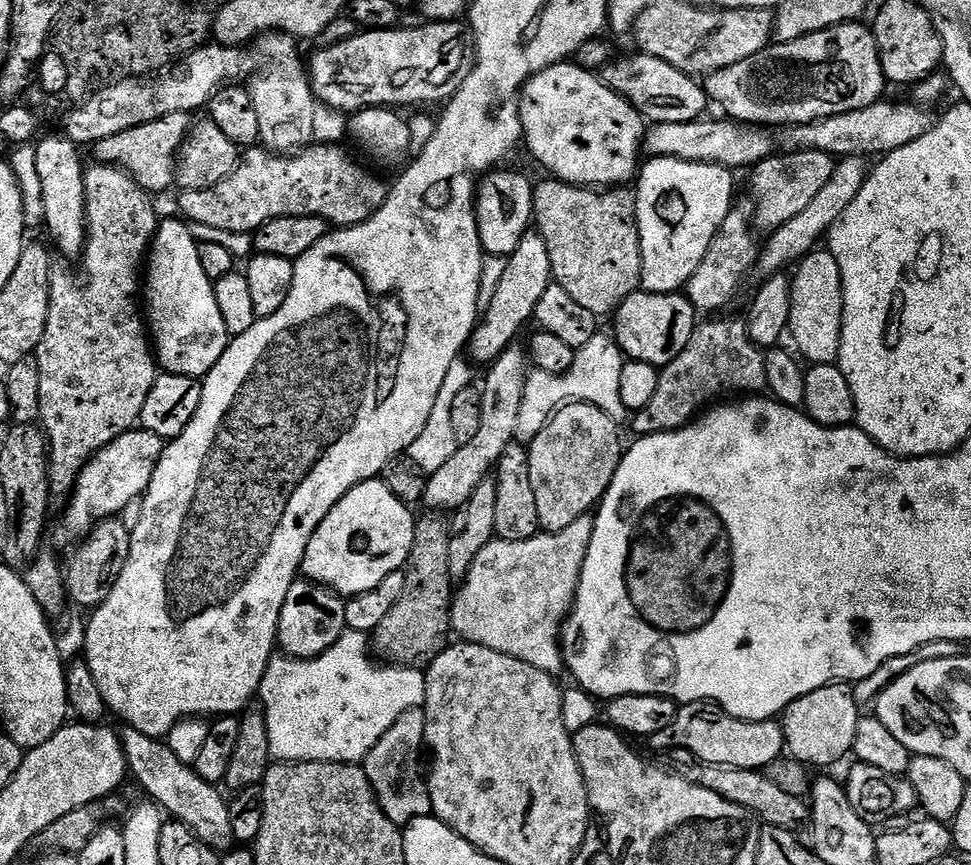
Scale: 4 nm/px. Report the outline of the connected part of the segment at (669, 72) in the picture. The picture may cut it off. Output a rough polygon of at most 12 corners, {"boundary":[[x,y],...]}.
{"boundary":[[635,54],[600,81],[652,124],[694,122],[710,108],[697,77]]}

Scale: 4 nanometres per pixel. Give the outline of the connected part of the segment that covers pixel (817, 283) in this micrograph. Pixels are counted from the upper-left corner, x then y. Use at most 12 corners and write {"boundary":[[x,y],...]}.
{"boundary":[[834,254],[795,265],[788,332],[809,365],[836,364],[844,291]]}

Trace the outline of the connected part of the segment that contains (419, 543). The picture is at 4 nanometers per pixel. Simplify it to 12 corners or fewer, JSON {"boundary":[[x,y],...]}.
{"boundary":[[443,515],[416,520],[406,587],[370,636],[421,670],[449,647],[454,577]]}

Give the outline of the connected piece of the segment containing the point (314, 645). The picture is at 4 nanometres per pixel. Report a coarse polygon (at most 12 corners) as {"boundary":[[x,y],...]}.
{"boundary":[[298,578],[278,618],[279,651],[309,660],[346,630],[345,601]]}

